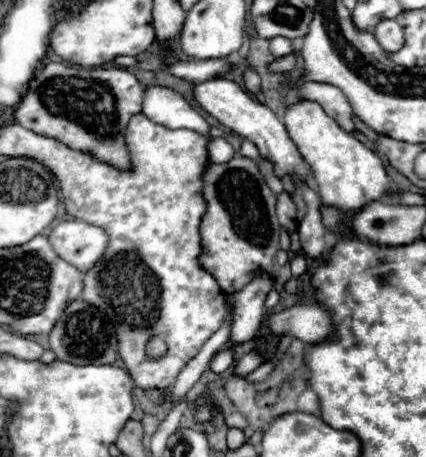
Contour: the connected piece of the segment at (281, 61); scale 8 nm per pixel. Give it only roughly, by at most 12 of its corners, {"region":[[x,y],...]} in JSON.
{"region":[[294,54],[270,64],[272,72],[290,72],[296,68]]}

